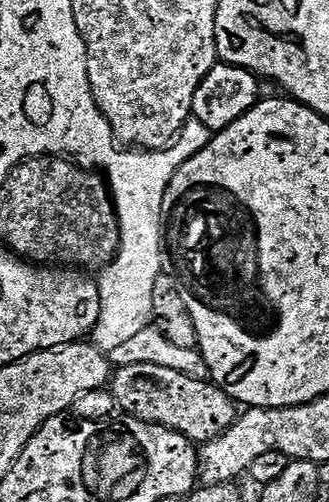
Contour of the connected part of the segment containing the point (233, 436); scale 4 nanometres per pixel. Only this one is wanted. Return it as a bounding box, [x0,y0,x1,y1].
[198,407,301,485]

